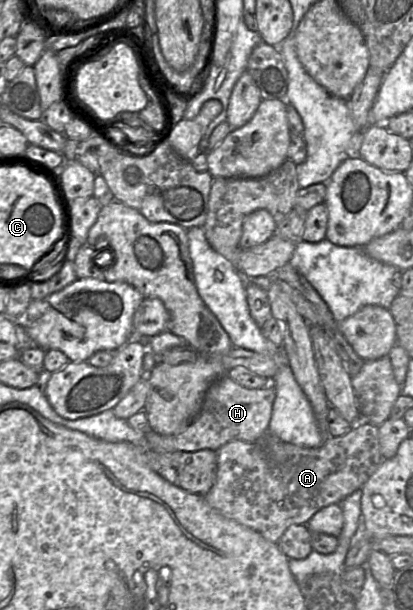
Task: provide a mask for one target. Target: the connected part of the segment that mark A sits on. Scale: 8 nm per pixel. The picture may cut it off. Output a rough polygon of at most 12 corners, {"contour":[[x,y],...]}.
{"contour":[[379,427],[230,441],[206,502],[277,543],[379,468]]}

